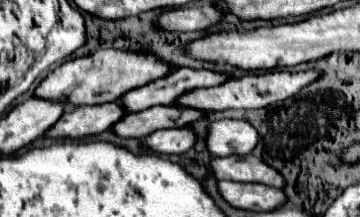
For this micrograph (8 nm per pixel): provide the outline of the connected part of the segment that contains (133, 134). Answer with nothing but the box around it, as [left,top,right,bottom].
[112,106,202,138]

